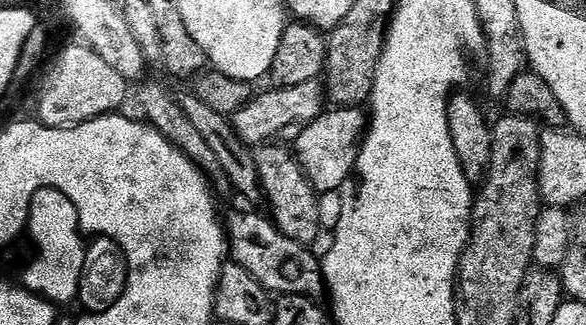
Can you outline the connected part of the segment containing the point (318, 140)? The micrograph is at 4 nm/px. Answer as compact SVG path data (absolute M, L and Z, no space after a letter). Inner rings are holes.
M341 107L323 111L316 120L308 123L308 127L304 127L296 142L296 156L307 179L319 194L339 191L346 180L354 177L367 128L368 117L361 108Z

